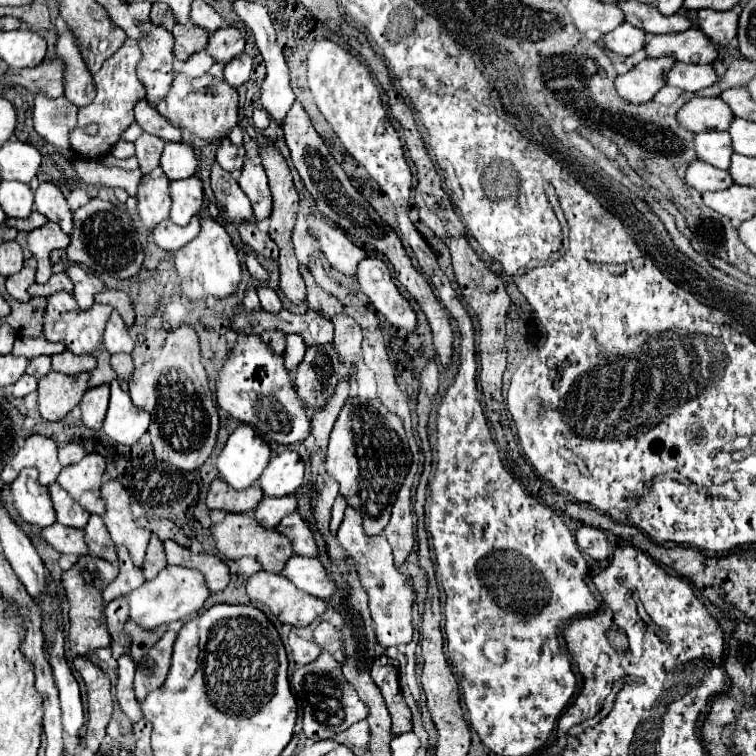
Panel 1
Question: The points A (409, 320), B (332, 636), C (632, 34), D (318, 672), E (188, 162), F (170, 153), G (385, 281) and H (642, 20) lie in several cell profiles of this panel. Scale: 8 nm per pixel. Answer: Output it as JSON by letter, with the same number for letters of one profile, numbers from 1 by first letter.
{"A":1,"B":2,"C":3,"D":4,"E":5,"F":5,"G":1,"H":6}

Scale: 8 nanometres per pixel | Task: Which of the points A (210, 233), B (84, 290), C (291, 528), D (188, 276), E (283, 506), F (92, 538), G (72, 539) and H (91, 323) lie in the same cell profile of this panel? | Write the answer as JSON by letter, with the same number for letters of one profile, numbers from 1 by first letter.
{"A":1,"B":2,"C":3,"D":1,"E":4,"F":5,"G":6,"H":7}

